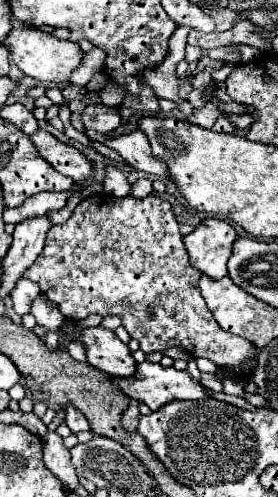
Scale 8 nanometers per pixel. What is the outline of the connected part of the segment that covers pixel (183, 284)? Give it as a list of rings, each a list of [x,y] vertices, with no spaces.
[[[154,193],[144,199],[92,195],[80,201],[66,223],[54,225],[48,231],[42,253],[26,269],[24,277],[38,283],[40,291],[58,305],[64,317],[74,317],[80,321],[92,313],[102,317],[118,315],[130,337],[140,343],[144,353],[182,347],[192,357],[206,357],[220,369],[238,369],[256,359],[256,347],[250,341],[226,333],[210,315],[198,289],[198,279],[202,273],[188,263],[188,253],[182,243],[172,205]]]

